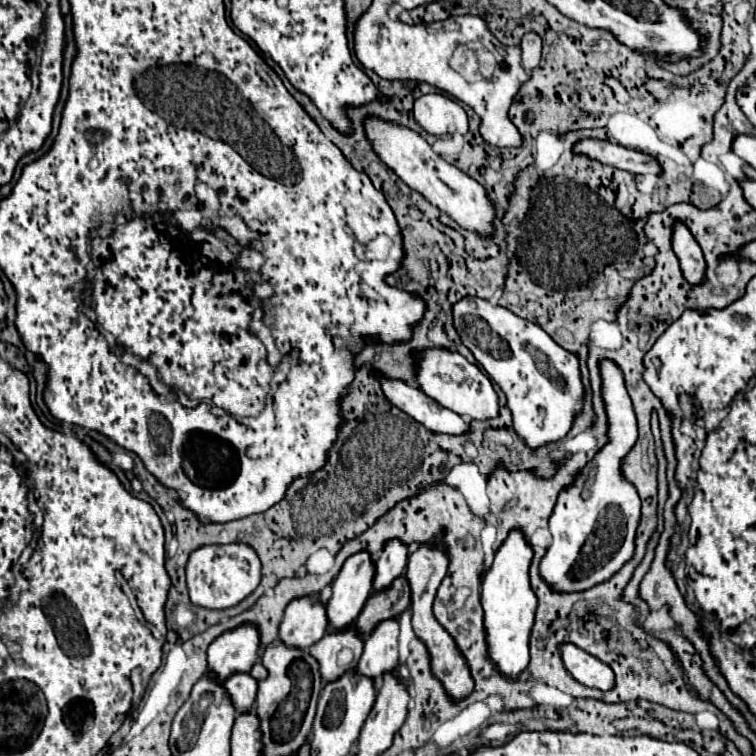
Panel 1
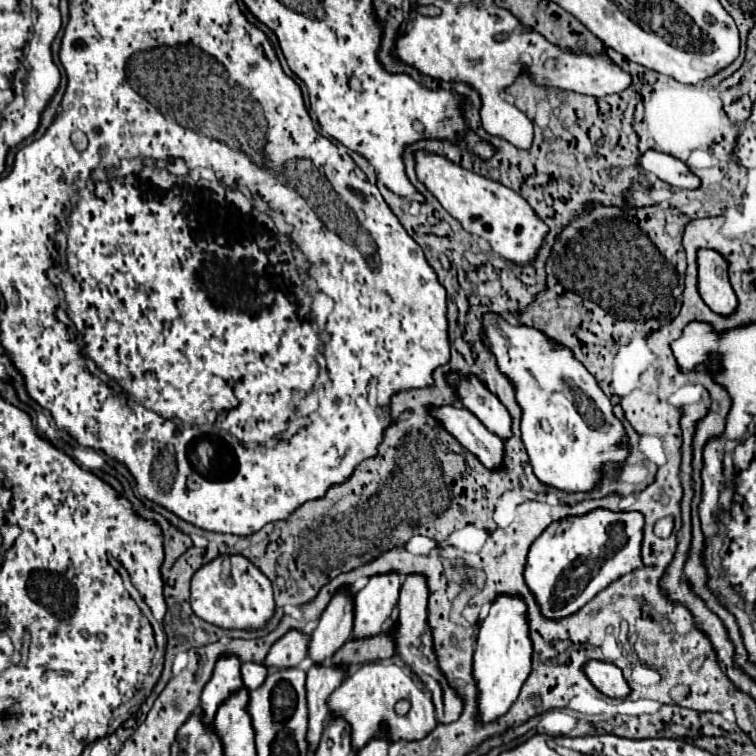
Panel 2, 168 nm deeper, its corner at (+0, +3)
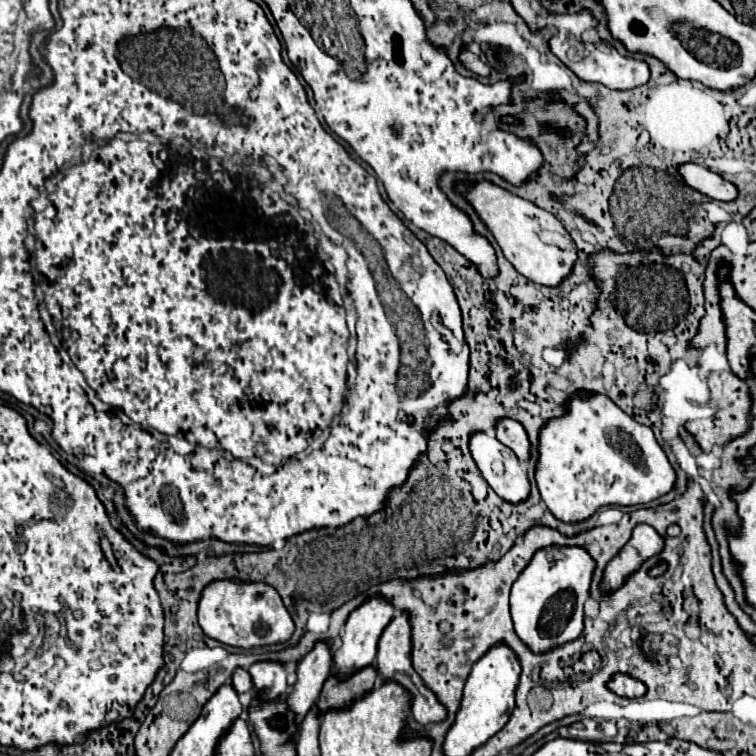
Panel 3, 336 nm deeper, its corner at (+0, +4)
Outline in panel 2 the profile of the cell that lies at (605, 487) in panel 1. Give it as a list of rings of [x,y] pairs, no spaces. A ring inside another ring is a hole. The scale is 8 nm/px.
[[[595,509],[589,515],[567,517],[549,525],[531,545],[525,563],[525,585],[537,597],[541,615],[553,621],[571,617],[609,583],[641,567],[641,539],[643,515],[637,511],[613,513],[609,509]]]

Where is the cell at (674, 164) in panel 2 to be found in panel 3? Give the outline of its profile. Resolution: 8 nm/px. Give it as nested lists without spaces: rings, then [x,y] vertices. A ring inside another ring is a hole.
[[[685,162],[677,168],[677,172],[689,188],[693,188],[693,190],[709,196],[709,198],[733,200],[737,196],[737,188],[731,182],[723,180],[719,174],[711,172],[709,168],[701,166],[701,164]]]

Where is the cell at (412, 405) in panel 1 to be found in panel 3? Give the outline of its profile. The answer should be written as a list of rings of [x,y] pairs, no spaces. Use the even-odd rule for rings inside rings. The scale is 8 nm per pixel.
[[[473,432],[469,436],[471,456],[487,484],[509,502],[521,502],[529,496],[527,468],[513,456],[513,450],[501,444],[493,434]]]

